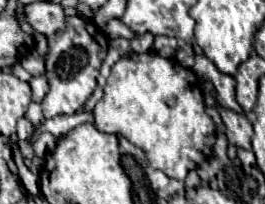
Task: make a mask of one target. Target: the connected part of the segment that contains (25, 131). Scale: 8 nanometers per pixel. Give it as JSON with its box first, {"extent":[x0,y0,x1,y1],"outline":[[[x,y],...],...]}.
{"extent":[17,118,35,140],"outline":[[[21,118],[17,122],[17,136],[19,136],[19,140],[29,140],[33,136],[33,132],[35,132],[35,126],[27,118]]]}

